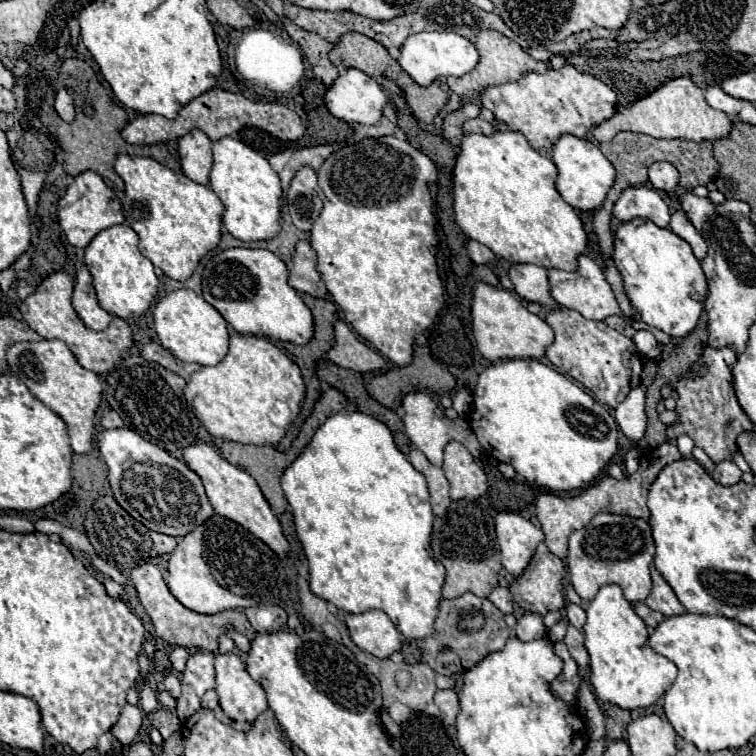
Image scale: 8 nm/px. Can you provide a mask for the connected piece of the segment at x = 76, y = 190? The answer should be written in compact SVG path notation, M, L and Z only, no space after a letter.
M83 172L75 176L73 184L67 188L65 196L59 200L59 224L69 240L77 248L85 248L101 230L115 224L123 224L123 208L113 190L103 182L97 172Z

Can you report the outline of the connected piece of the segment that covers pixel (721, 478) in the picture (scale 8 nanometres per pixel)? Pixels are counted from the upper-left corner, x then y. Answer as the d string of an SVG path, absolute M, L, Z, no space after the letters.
M725 460L725 462L715 466L715 470L711 472L711 478L721 486L733 486L733 484L737 484L741 480L741 474L743 472L737 468L735 462Z

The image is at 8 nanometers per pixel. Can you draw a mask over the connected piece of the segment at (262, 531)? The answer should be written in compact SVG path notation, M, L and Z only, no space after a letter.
M209 444L187 446L183 450L183 456L185 456L187 466L201 476L203 486L207 490L207 496L209 496L209 500L211 500L211 504L213 504L217 514L221 514L221 516L225 516L229 520L235 520L237 524L245 526L253 536L261 538L275 554L279 554L279 556L287 556L289 554L289 542L283 536L283 528L281 528L277 516L273 514L269 502L265 500L263 492L259 490L259 486L257 486L257 482L253 480L251 474L247 474L243 468L237 468L237 466L229 464Z

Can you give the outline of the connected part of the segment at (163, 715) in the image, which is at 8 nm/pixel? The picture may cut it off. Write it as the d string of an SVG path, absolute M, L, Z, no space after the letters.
M159 708L153 712L153 726L159 730L163 739L166 740L175 730L181 728L181 720L173 712L169 712L167 708Z

